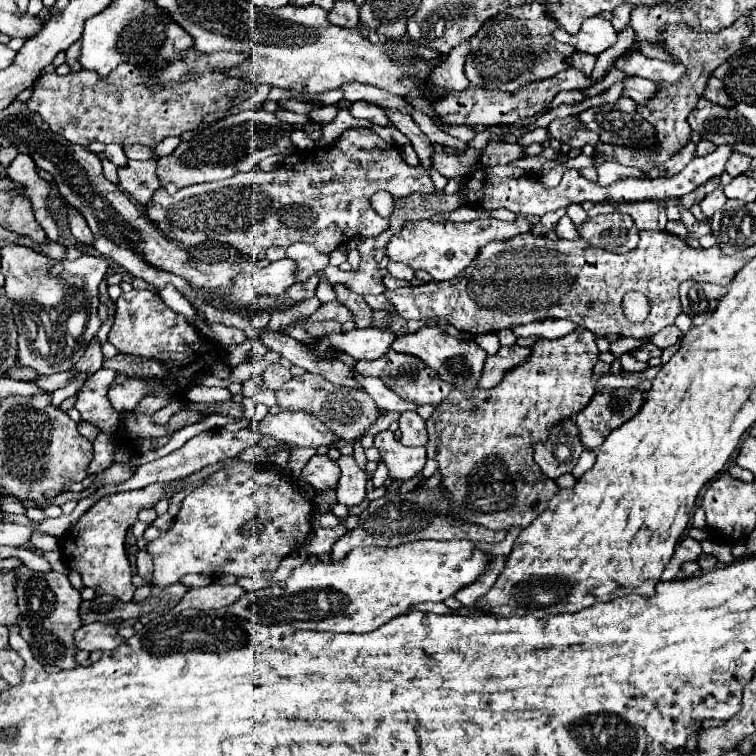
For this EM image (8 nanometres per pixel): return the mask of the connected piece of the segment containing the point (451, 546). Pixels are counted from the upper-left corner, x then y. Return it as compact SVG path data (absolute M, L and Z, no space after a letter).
M414 541L398 547L356 547L338 561L304 561L302 565L294 567L286 581L274 583L254 593L244 593L228 607L228 611L236 617L246 617L260 625L292 625L294 629L330 633L370 633L390 619L406 613L410 605L426 601L440 603L452 597L462 585L476 581L476 577L486 567L486 561L488 555L476 549L470 541Z

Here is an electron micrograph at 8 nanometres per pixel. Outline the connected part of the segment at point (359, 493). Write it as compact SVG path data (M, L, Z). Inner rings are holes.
M340 457L338 459L340 465L340 481L336 487L336 495L338 501L344 505L358 505L364 497L366 497L366 475L364 471L356 465L354 457Z

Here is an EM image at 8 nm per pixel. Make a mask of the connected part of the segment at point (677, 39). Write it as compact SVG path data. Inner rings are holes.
M750 15L740 17L738 21L734 21L730 27L718 31L718 33L696 33L696 29L690 29L690 25L682 25L682 23L674 23L674 25L666 25L660 33L662 43L658 43L676 63L684 65L686 71L684 75L676 81L676 83L660 83L658 93L648 99L646 103L638 105L638 115L642 115L650 125L654 125L654 135L656 135L656 144L653 148L643 148L634 145L634 147L626 147L626 145L612 145L612 143L598 143L594 147L594 159L596 163L606 163L607 161L618 162L624 166L637 167L638 169L649 172L654 166L670 159L675 155L681 147L690 143L692 137L692 129L686 121L686 117L690 115L690 111L696 107L698 99L702 97L702 91L706 87L708 77L712 75L712 71L722 65L732 53L736 53L742 47L742 41L746 37L752 35L752 21Z

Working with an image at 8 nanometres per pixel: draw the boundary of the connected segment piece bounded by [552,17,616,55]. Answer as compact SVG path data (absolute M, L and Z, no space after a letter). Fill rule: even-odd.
M588 17L576 35L570 35L562 27L558 27L552 37L560 43L572 45L574 49L590 55L598 55L616 43L616 31L610 21L602 17Z

